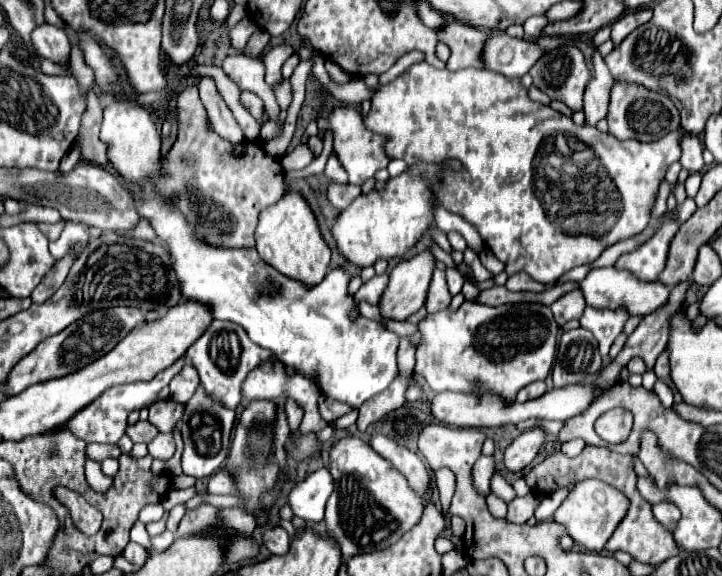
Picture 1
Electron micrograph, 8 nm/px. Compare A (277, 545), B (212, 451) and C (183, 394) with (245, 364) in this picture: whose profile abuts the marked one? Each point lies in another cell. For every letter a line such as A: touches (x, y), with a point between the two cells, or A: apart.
A: apart
B: touches (217, 398)
C: touches (195, 370)

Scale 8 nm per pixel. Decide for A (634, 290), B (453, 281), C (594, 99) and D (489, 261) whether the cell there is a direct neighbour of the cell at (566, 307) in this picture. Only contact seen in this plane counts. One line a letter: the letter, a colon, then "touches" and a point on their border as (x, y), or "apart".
A: touches (583, 297)
B: apart
C: apart
D: apart

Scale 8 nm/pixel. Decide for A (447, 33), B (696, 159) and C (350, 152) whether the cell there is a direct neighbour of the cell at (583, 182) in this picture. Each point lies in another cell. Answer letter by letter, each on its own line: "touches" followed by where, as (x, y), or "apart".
A: touches (463, 68)
B: touches (679, 146)
C: touches (378, 133)

